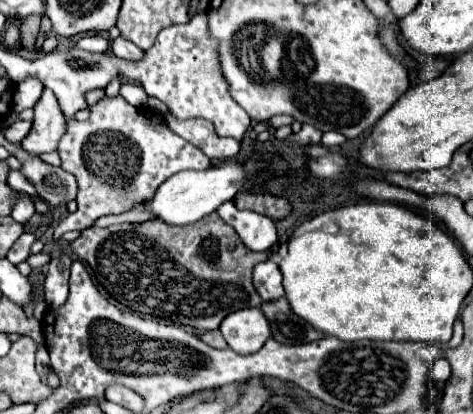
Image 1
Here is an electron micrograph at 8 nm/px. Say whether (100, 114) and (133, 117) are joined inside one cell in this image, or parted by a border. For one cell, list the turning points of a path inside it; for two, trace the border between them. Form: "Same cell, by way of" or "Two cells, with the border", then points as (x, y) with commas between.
Same cell, by way of (116, 109)

